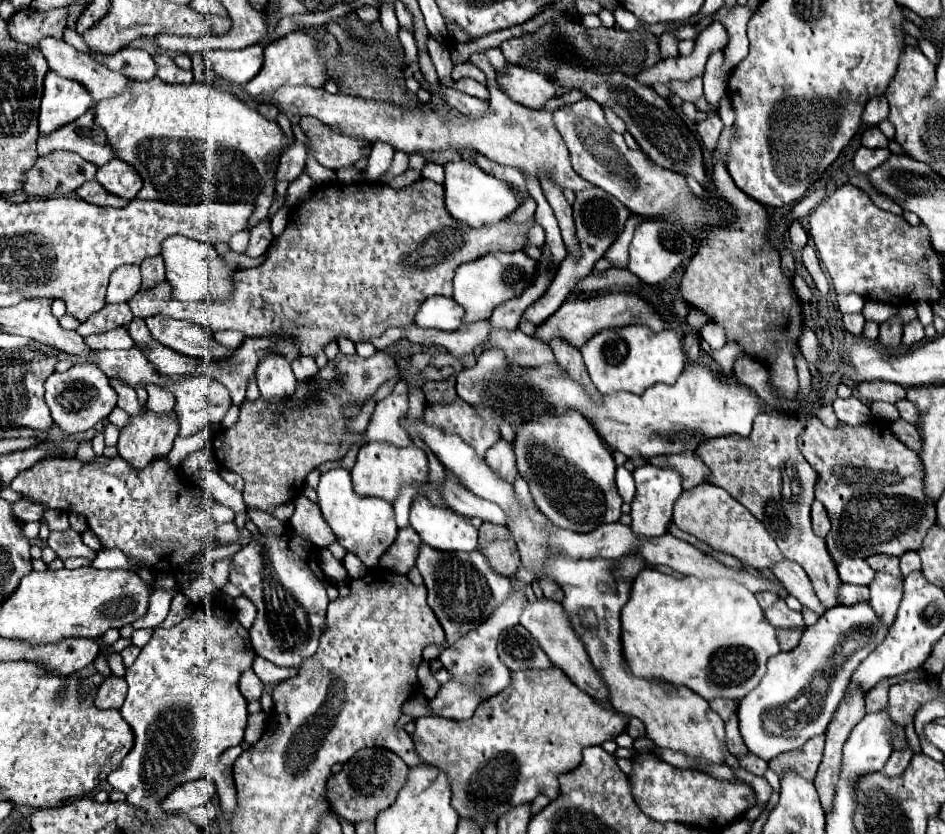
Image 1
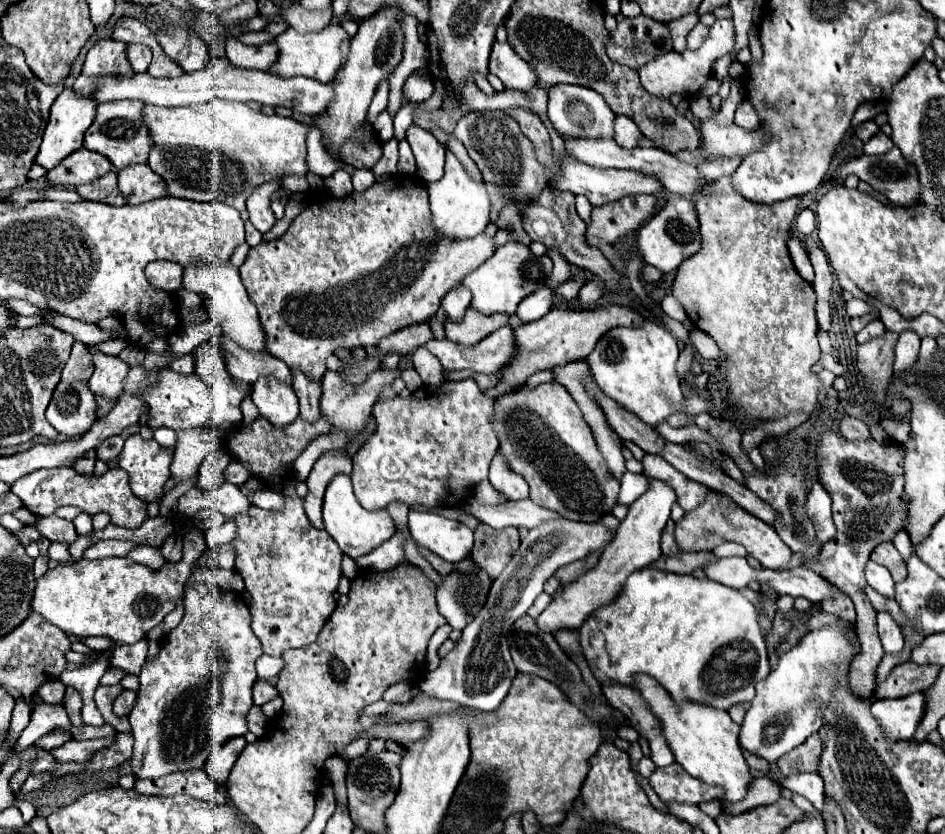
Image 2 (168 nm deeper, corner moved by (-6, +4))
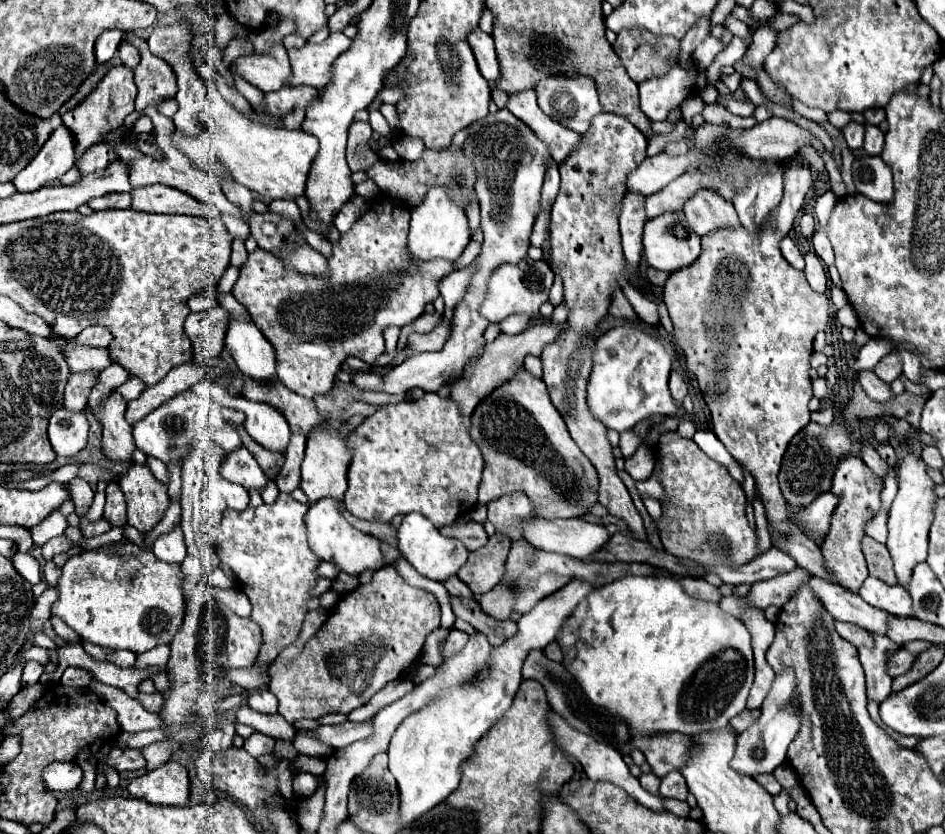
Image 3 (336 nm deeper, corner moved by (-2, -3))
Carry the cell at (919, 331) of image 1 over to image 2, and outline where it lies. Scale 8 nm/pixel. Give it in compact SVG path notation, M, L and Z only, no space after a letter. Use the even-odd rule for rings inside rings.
M905 330L899 334L899 340L895 344L895 362L893 362L895 374L905 372L915 364L917 354L919 354L919 342L921 338L911 330Z

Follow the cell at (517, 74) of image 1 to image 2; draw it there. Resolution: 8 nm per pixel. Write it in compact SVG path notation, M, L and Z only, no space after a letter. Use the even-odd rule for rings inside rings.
M495 40L491 48L489 72L495 74L505 84L505 88L513 90L527 90L539 84L535 70L523 62L523 58L519 58L507 42L499 40Z

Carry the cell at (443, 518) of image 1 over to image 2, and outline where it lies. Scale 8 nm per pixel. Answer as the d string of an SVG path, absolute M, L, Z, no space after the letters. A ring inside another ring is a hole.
M411 510L409 512L409 532L411 532L413 540L417 542L417 546L431 550L433 554L441 556L447 562L465 560L469 556L471 548L473 548L473 532L467 526L463 526L461 522L449 520L449 518L445 518L445 516L437 514L437 512Z

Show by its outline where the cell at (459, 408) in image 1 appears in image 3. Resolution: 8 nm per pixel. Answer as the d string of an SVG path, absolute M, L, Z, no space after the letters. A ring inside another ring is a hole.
M435 393L425 395L419 401L403 401L397 405L383 405L367 417L349 437L353 459L349 465L349 489L343 505L349 513L367 521L391 521L395 515L407 515L417 511L433 521L435 527L451 525L463 513L477 503L477 489L483 475L483 453L469 433L471 417L463 415L459 405L447 397L441 399Z

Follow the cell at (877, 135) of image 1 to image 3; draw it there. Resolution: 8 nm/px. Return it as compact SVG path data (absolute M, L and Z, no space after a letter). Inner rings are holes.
M851 121L849 125L845 125L845 127L843 127L843 135L845 135L845 141L847 141L849 149L851 149L851 151L857 151L857 149L861 149L861 147L863 147L865 127L863 127L863 125L859 125L859 123L855 123L855 121Z

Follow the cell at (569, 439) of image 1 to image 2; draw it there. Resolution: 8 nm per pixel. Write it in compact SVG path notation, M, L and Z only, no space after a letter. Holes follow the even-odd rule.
M557 382L539 384L535 388L521 386L509 394L493 400L491 426L499 438L499 452L515 474L521 474L531 486L531 500L543 508L559 512L567 520L599 522L603 514L609 514L617 502L619 482L611 476L605 460L601 458L593 432L583 420L579 406L571 400L571 394Z

